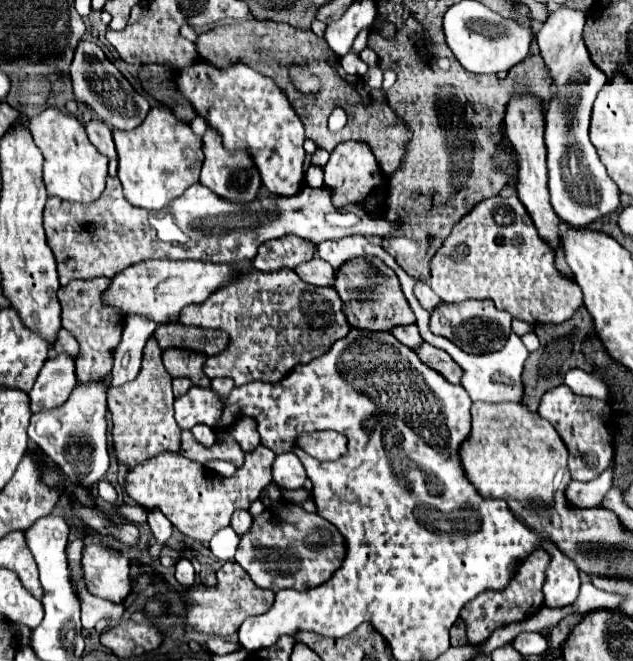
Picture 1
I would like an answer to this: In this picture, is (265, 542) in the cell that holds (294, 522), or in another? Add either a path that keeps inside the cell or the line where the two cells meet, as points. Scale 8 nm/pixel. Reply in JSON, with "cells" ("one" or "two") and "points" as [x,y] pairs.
{"cells":"one","points":[[282,519],[272,542]]}

